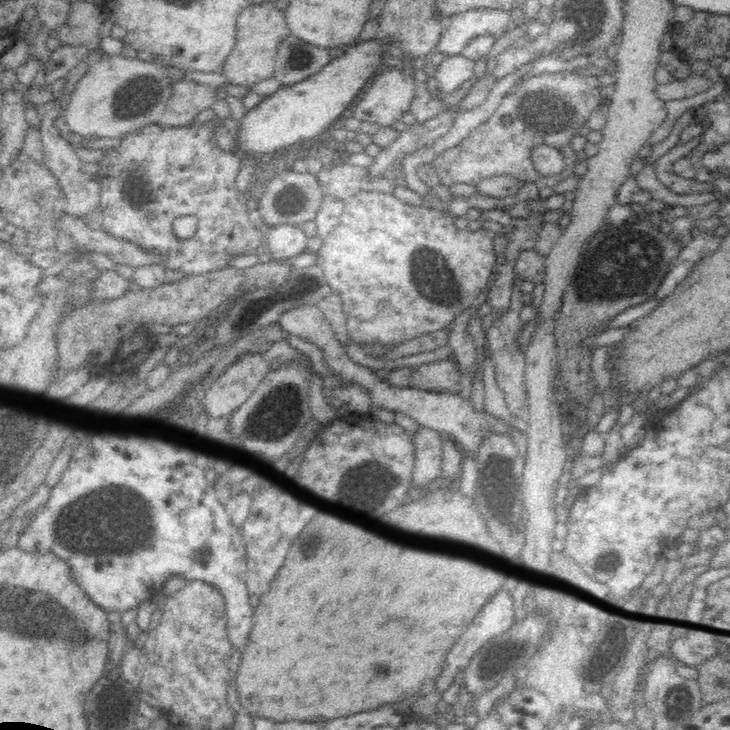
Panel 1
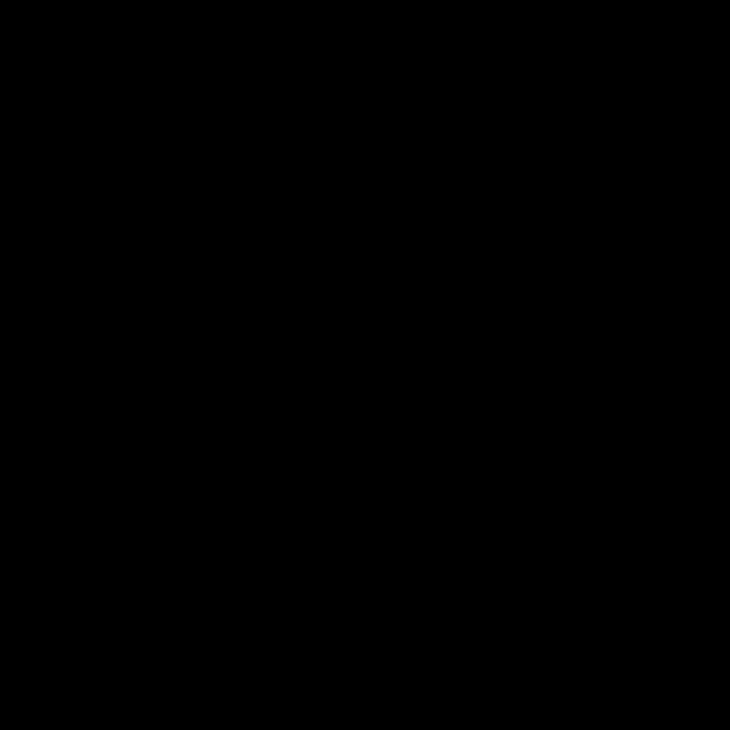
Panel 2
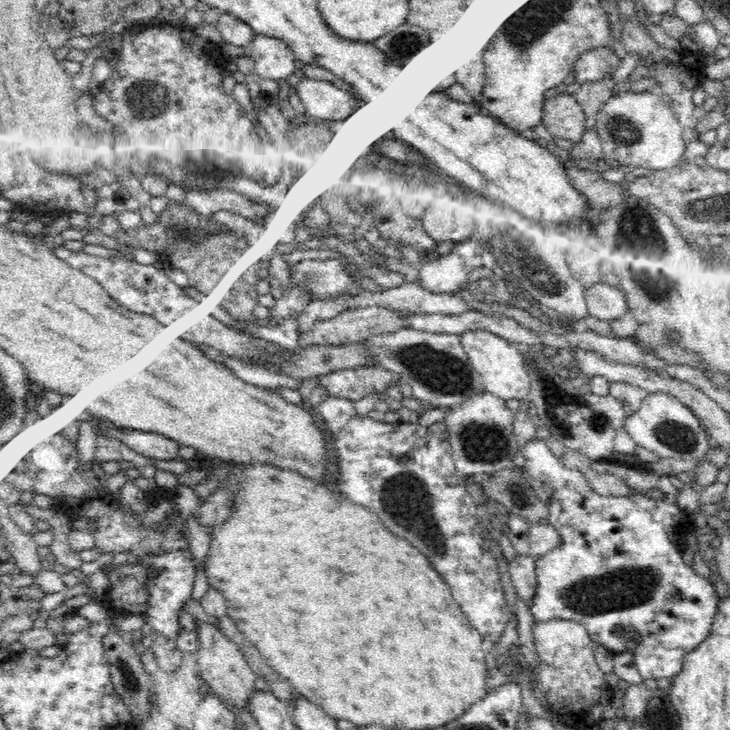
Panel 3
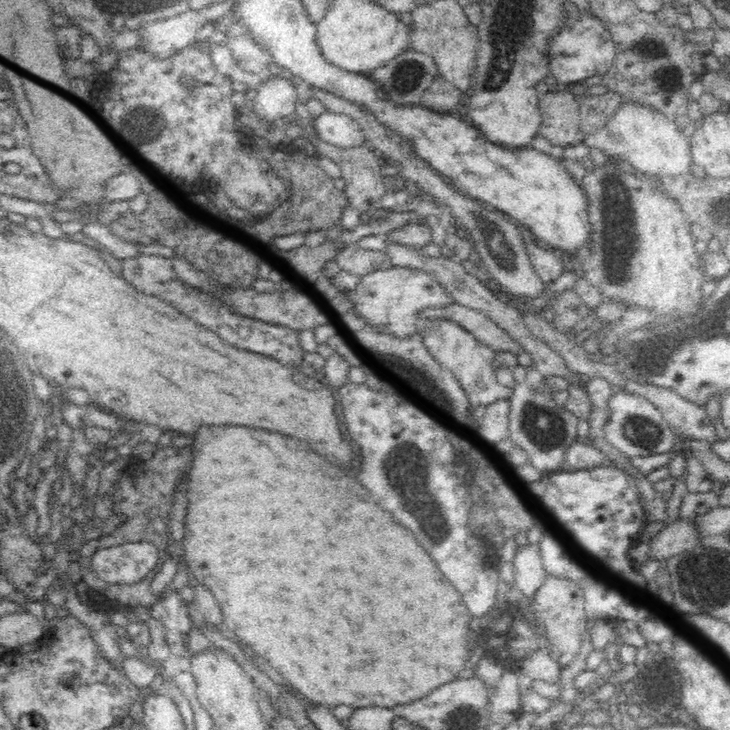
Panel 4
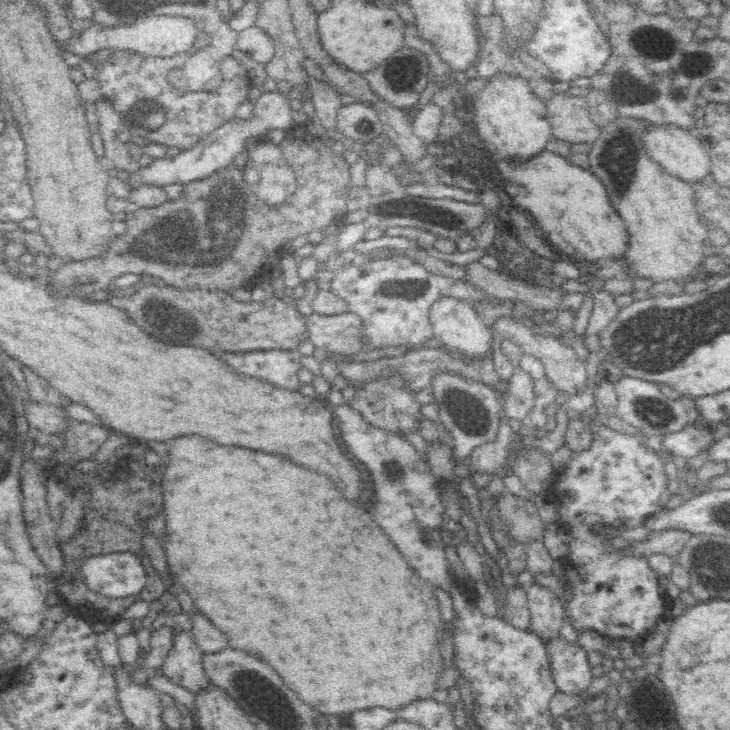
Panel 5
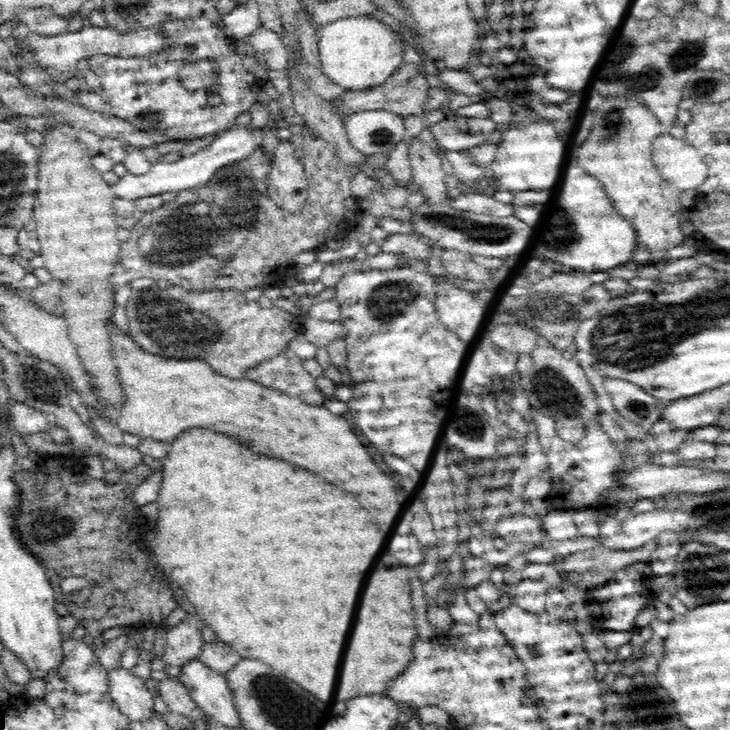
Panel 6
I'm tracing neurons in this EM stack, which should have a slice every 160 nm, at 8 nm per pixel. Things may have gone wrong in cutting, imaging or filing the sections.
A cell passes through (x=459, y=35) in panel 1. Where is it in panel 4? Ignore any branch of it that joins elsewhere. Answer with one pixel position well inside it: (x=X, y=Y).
(x=276, y=97)

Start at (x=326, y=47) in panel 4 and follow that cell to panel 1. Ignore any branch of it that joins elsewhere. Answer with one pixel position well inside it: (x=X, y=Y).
(x=331, y=12)

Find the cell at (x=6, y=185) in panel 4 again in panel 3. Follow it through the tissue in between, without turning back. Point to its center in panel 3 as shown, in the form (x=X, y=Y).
(x=8, y=166)

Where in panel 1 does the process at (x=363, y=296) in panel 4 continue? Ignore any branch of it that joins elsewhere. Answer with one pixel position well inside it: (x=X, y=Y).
(x=287, y=241)

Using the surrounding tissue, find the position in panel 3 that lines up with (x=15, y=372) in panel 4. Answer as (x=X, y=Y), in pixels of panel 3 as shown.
(x=12, y=380)

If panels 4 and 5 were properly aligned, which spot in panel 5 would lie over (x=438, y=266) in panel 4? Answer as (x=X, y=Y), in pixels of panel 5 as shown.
(x=448, y=254)

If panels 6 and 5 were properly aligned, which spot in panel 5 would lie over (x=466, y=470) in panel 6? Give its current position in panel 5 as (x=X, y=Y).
(x=481, y=476)

